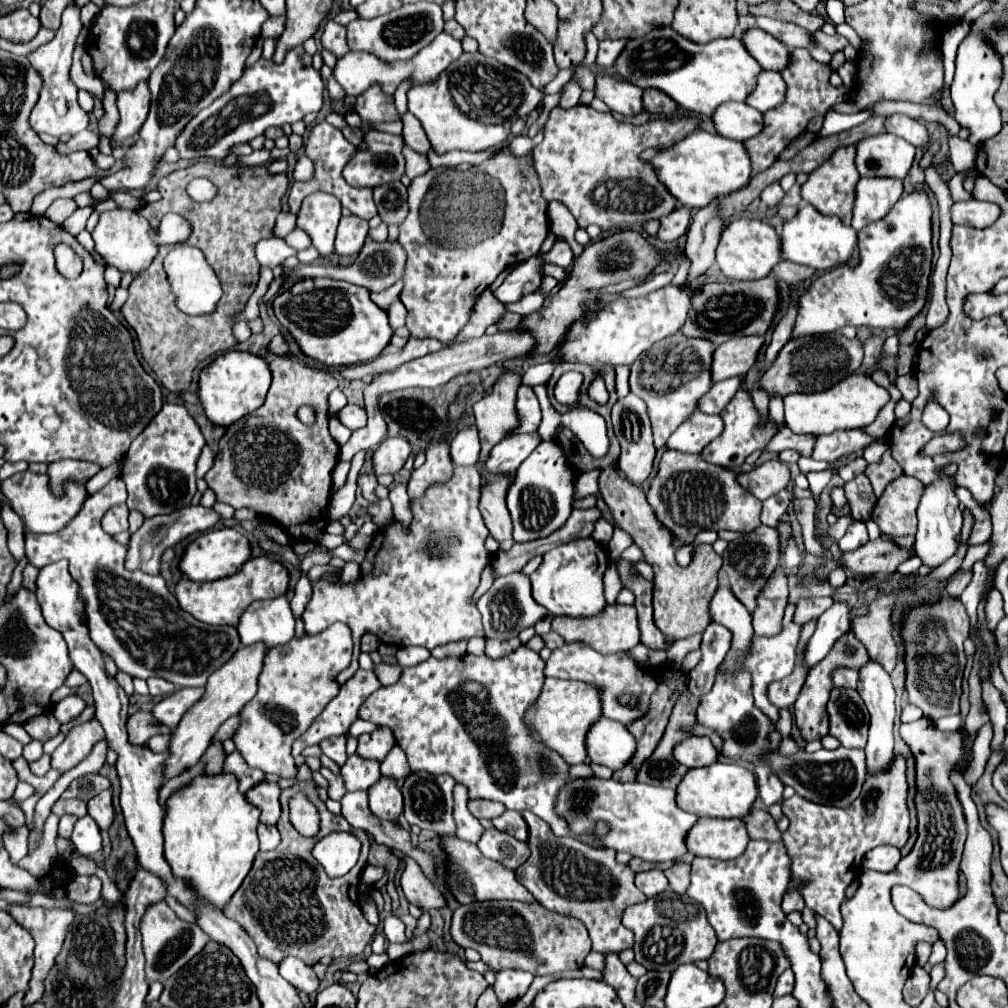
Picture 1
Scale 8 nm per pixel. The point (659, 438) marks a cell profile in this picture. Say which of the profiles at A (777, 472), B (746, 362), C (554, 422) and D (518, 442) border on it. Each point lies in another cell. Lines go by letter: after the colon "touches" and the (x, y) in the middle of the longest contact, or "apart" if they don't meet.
A: apart
B: touches (710, 365)
C: apart
D: apart

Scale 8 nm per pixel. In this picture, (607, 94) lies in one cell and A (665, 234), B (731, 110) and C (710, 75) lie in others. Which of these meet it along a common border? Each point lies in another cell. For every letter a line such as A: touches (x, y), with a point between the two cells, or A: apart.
A: apart
B: apart
C: touches (627, 80)

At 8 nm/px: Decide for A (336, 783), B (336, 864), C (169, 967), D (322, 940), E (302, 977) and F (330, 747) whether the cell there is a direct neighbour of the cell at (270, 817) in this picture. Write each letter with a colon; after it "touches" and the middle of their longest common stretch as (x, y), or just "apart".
A: apart
B: apart
C: apart
D: touches (280, 807)
E: apart
F: apart

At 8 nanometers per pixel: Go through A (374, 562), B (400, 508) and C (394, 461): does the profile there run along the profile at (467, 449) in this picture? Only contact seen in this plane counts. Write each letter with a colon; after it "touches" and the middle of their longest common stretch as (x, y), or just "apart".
A: touches (464, 465)
B: apart
C: apart

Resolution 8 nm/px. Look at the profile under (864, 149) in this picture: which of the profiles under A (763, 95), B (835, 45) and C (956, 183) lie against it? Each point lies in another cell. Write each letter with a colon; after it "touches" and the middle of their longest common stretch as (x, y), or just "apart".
A: apart
B: apart
C: apart

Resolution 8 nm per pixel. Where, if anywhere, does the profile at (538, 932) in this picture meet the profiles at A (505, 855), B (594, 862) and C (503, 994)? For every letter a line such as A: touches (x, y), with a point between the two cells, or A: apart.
A: apart
B: touches (569, 917)
C: touches (516, 969)

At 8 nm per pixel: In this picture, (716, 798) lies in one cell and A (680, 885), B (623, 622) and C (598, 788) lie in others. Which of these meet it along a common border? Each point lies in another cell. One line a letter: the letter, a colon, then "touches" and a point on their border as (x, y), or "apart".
A: apart
B: apart
C: touches (682, 808)

